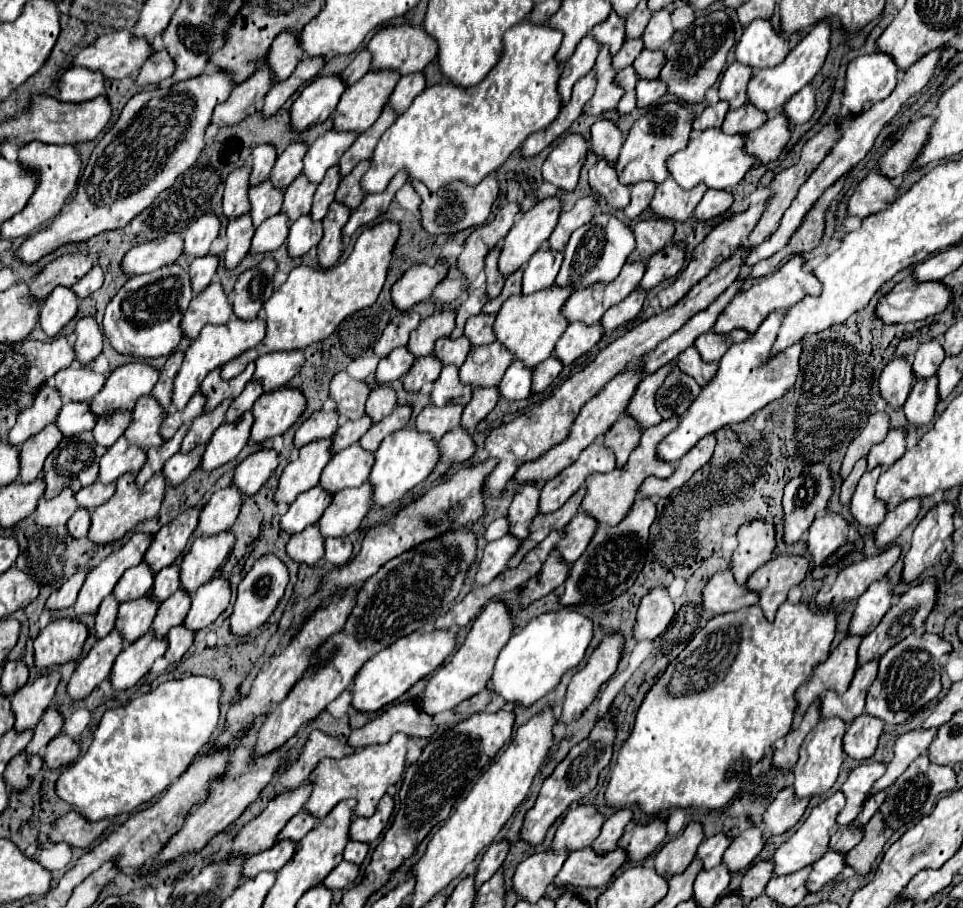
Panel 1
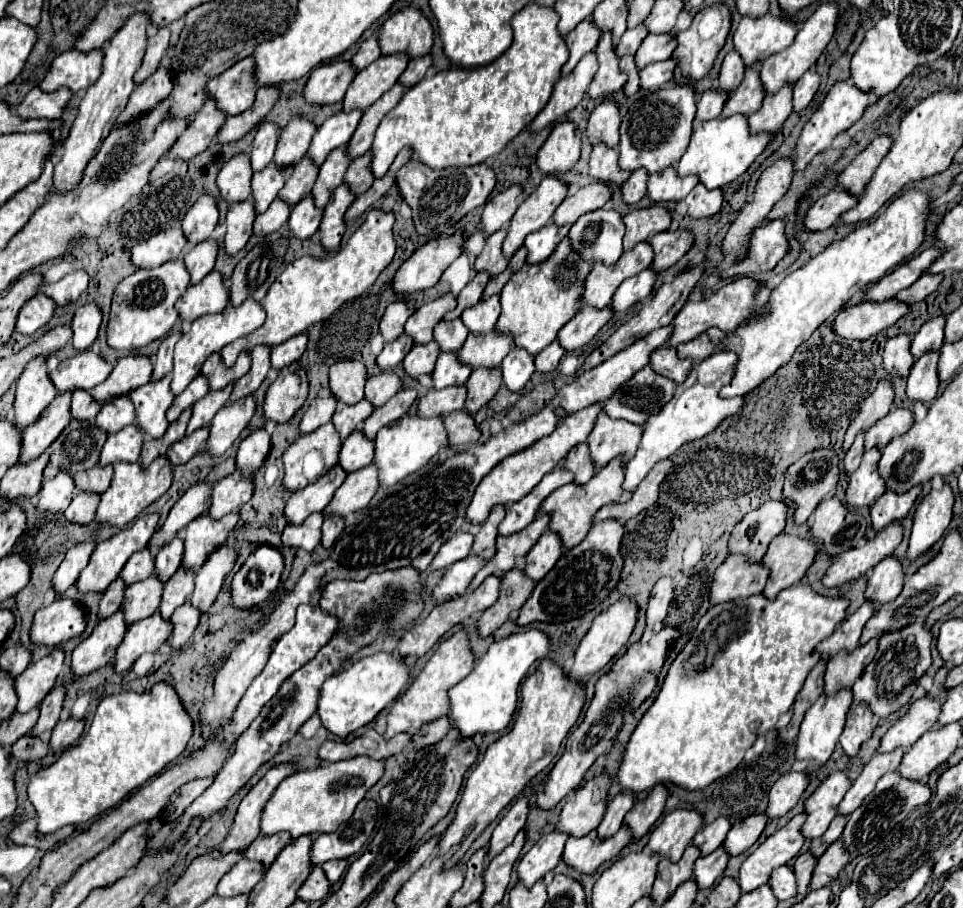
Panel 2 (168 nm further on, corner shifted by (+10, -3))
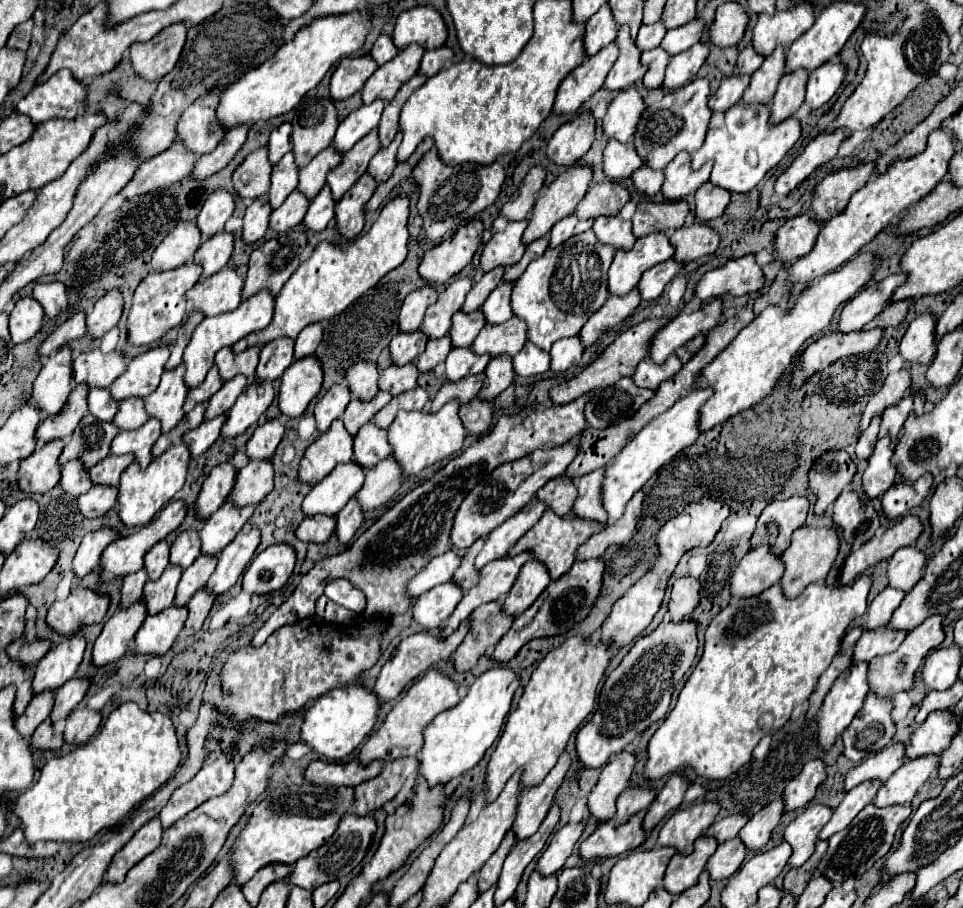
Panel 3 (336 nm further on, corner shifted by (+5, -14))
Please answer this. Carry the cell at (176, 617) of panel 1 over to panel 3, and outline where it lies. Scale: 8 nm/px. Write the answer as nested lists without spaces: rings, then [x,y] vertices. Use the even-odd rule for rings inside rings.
[[[199,555],[195,559],[195,563],[183,571],[181,581],[177,585],[177,595],[175,595],[173,605],[175,607],[185,607],[185,603],[189,603],[189,599],[193,597],[193,591],[205,587],[207,579],[215,571],[215,565],[217,565],[217,557]]]

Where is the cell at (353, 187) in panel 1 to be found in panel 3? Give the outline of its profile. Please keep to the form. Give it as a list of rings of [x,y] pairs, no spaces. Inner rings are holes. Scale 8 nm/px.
[[[401,133],[395,135],[395,139],[391,141],[391,145],[387,149],[381,149],[369,163],[367,167],[367,175],[371,175],[377,183],[383,183],[391,177],[393,169],[395,169],[395,155],[397,155],[397,147],[401,143]]]

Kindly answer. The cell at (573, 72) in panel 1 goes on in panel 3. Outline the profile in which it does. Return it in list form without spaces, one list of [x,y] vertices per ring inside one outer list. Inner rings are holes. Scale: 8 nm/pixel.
[[[603,5],[585,25],[585,59],[607,47],[617,37],[617,23],[613,21],[611,9]]]

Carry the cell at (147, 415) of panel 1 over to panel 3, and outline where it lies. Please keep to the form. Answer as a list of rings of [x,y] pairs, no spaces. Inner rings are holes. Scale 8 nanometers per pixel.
[[[183,365],[165,371],[159,387],[143,399],[147,415],[161,421],[161,433],[169,433],[183,419],[183,401],[189,391],[187,385],[183,383],[183,373],[185,373]]]

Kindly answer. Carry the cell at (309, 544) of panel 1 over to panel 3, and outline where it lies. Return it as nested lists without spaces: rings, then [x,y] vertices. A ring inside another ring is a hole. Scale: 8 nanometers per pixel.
[[[315,515],[315,517],[305,517],[301,525],[297,527],[295,535],[303,543],[317,543],[323,545],[329,541],[329,537],[335,531],[335,517],[327,515]]]

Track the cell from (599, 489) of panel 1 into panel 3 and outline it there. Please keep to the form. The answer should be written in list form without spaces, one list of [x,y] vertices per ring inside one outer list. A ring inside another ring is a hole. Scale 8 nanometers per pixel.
[[[545,511],[543,517],[515,543],[515,547],[509,551],[509,555],[533,551],[533,557],[549,567],[551,579],[557,579],[559,575],[567,573],[567,569],[571,569],[571,565],[575,563],[575,551],[587,541],[587,537],[591,537],[595,531],[603,531],[605,525],[607,523],[587,523],[585,519],[575,519],[575,515],[567,515],[567,517],[559,519],[559,515],[555,515],[555,511]]]

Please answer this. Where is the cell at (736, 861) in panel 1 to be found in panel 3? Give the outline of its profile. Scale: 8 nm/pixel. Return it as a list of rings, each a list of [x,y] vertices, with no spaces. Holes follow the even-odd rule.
[[[777,799],[775,803],[769,803],[757,815],[753,815],[751,821],[739,831],[739,837],[745,843],[745,847],[749,851],[763,849],[767,845],[767,841],[771,839],[771,833],[777,827],[781,815],[783,815],[783,801],[781,799]]]

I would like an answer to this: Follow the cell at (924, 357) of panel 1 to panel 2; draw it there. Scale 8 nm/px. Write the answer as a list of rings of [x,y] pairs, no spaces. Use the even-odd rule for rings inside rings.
[[[936,316],[936,318],[930,318],[920,328],[920,332],[912,340],[914,356],[922,356],[922,352],[938,350],[942,346],[942,342],[944,342],[944,322],[946,322],[946,316]]]

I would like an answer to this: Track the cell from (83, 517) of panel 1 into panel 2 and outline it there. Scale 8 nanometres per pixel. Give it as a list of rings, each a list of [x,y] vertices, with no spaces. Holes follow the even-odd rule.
[[[76,492],[70,506],[66,508],[66,518],[76,520],[78,524],[88,524],[96,518],[98,504],[100,504],[100,494]]]

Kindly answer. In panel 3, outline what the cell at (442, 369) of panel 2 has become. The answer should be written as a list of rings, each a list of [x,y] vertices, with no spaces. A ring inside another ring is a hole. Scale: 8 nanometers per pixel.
[[[455,347],[445,359],[445,379],[457,381],[467,375],[479,375],[489,363],[489,355],[475,355],[469,347]]]

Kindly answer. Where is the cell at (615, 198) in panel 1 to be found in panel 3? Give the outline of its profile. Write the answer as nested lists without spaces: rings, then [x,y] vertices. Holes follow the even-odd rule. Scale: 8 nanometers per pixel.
[[[609,139],[605,151],[603,151],[603,173],[611,181],[625,181],[631,177],[633,171],[641,167],[641,159],[633,147],[633,143],[619,143],[615,139]]]

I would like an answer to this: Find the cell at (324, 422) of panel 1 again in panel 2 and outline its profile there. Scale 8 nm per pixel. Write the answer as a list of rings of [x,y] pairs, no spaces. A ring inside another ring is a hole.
[[[326,396],[326,398],[316,398],[310,402],[308,410],[304,412],[302,416],[302,422],[300,422],[300,430],[302,434],[308,434],[308,432],[314,432],[316,428],[320,428],[322,424],[330,422],[332,420],[332,414],[336,410],[336,396]]]

